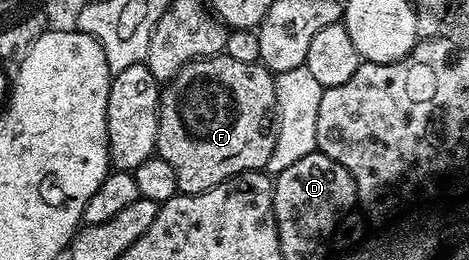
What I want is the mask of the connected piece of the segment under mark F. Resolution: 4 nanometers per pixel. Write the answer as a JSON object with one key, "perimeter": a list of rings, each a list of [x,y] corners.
{"perimeter":[[[223,54],[201,56],[199,60],[181,63],[173,71],[167,83],[160,88],[155,155],[170,162],[177,193],[185,196],[202,194],[224,180],[231,180],[242,172],[255,172],[267,165],[274,139],[275,84],[273,73],[263,64],[237,62]]]}

